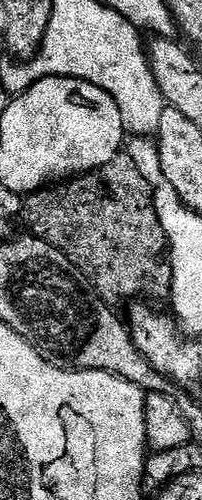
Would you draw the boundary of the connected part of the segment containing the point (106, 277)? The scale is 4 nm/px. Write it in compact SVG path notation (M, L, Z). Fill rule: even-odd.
M126 153L115 155L113 161L105 161L105 165L97 169L32 191L26 196L21 219L27 222L26 230L30 234L53 245L83 274L84 279L91 284L91 290L104 303L126 304L142 299L159 301L155 299L166 300L170 296L173 269L165 231L154 208L154 193L144 177L141 177L136 162Z

